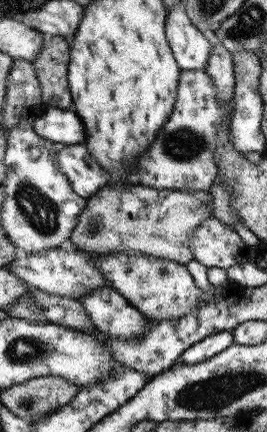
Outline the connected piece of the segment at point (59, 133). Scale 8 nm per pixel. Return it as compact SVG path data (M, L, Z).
M43 108L33 116L35 132L39 136L65 144L85 144L85 124L73 109Z

